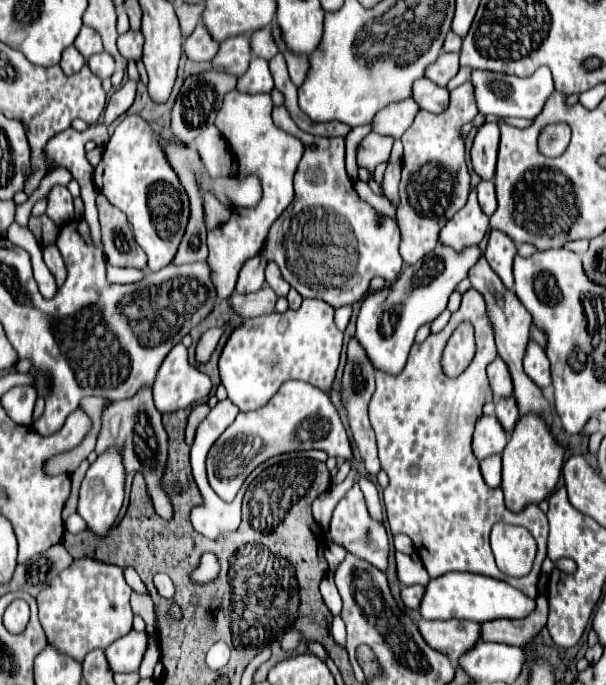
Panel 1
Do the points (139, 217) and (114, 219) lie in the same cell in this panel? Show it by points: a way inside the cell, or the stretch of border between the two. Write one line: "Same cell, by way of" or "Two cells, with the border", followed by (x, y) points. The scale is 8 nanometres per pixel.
Two cells, with the border (100, 193), (104, 194), (116, 208), (119, 208), (128, 217), (131, 227), (133, 227), (136, 242), (146, 253), (148, 272)

